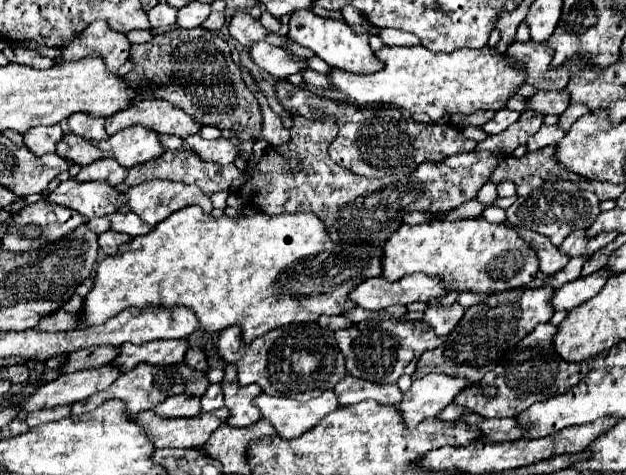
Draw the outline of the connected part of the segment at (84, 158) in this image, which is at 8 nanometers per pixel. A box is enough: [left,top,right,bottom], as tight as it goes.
[57,132,109,166]

